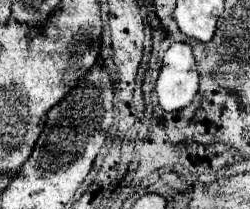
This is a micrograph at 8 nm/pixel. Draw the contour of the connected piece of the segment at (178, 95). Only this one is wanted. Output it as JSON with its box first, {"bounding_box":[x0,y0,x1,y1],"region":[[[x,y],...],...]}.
{"bounding_box":[156,44,198,112],"region":[[[172,44],[156,80],[158,102],[166,112],[178,112],[198,94],[198,72],[190,44]]]}

